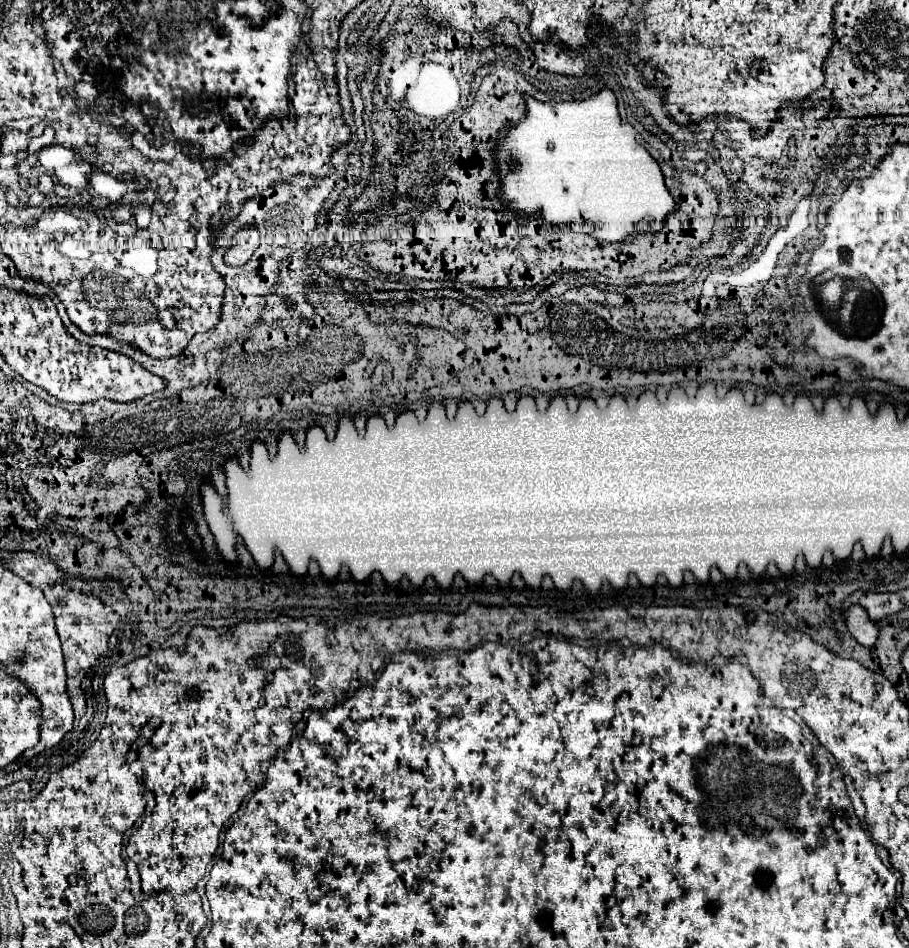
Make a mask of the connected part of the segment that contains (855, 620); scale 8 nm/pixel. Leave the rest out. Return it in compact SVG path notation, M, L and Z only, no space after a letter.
M851 606L851 608L845 612L845 622L847 622L849 632L853 634L853 638L855 638L859 644L871 648L871 646L877 642L877 638L879 638L879 628L877 628L877 624L869 618L869 614L867 614L865 608L861 608L861 606Z

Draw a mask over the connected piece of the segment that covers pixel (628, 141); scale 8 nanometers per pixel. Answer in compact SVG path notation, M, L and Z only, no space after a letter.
M603 86L597 94L585 100L539 102L525 94L525 116L515 126L509 126L503 136L507 152L519 162L513 166L513 172L507 168L503 172L501 188L507 206L525 218L535 214L541 216L549 230L571 226L575 232L585 232L597 240L615 244L627 242L629 236L641 232L659 232L665 218L677 210L677 204L663 182L663 172L657 160L633 136L623 132L617 100L609 86Z

